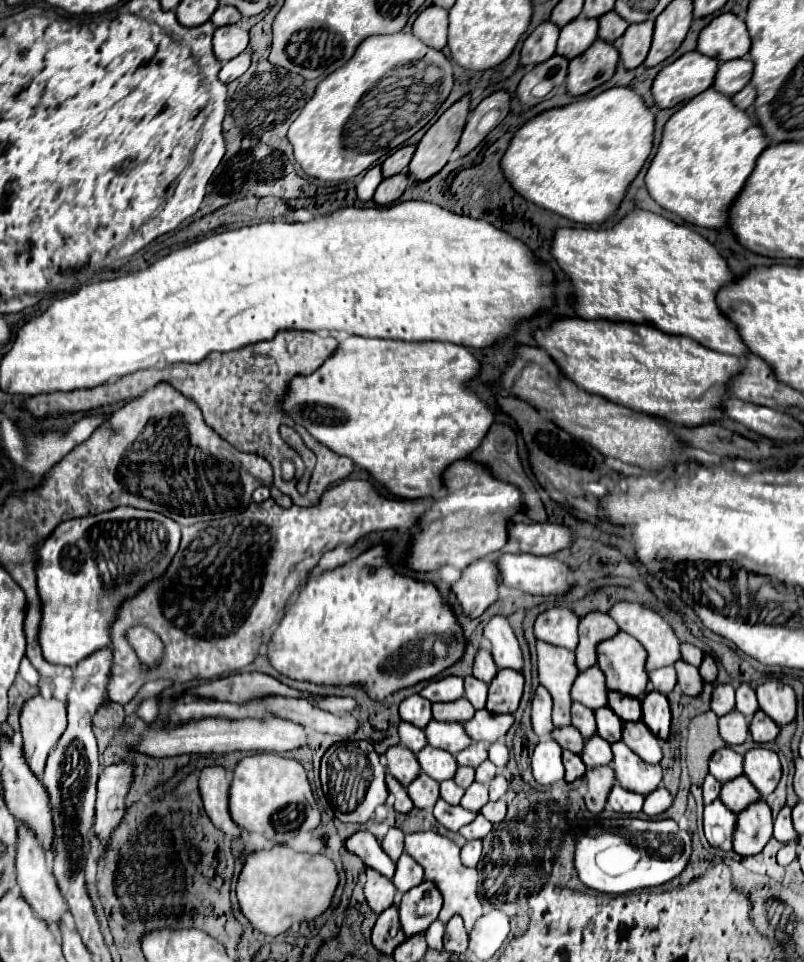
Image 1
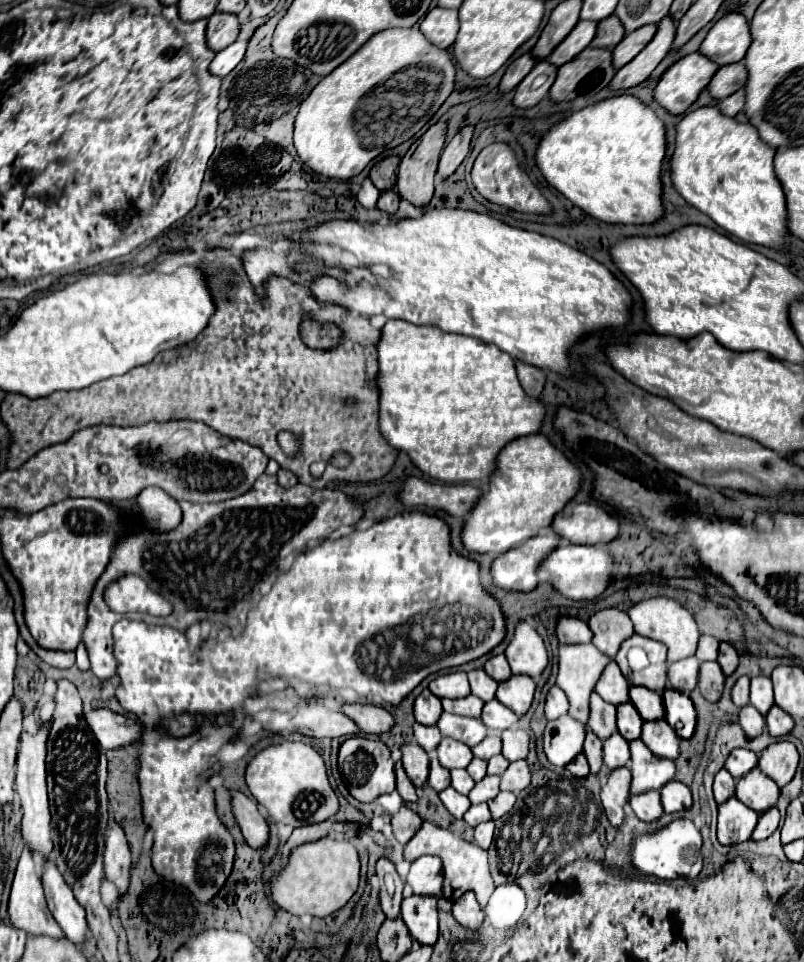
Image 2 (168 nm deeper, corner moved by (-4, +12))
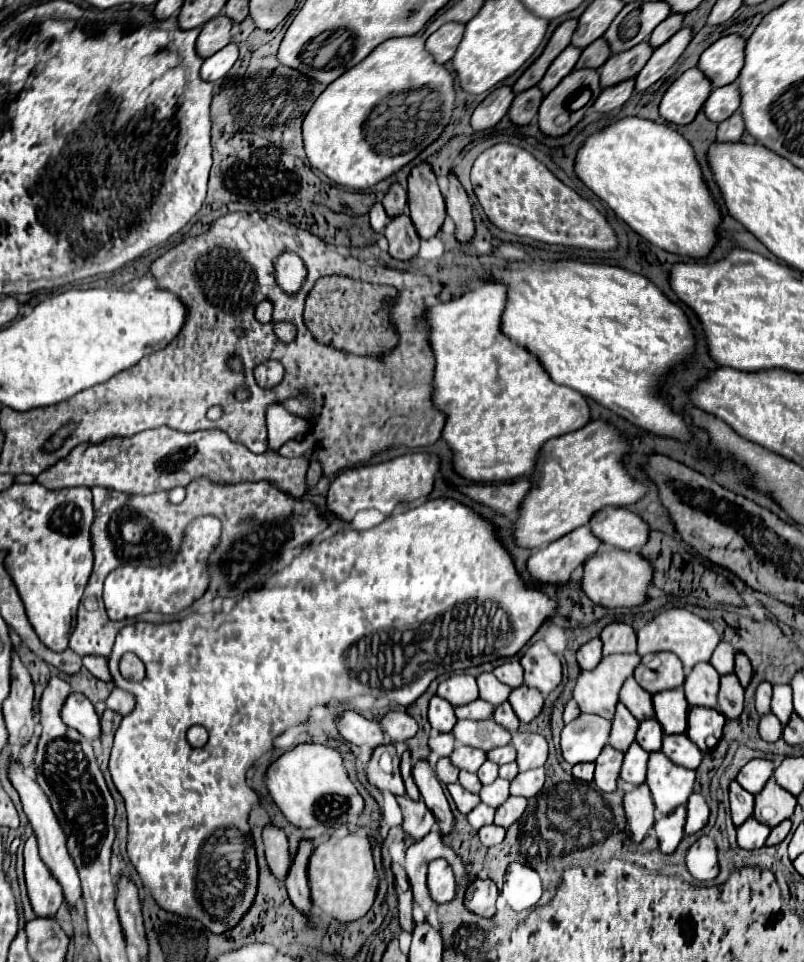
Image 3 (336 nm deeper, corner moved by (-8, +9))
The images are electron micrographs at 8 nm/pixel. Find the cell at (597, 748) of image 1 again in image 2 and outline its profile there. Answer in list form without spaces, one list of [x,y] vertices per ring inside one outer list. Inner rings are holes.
[[[619,732],[603,740],[603,764],[607,768],[625,766],[627,762],[629,762],[629,742]]]

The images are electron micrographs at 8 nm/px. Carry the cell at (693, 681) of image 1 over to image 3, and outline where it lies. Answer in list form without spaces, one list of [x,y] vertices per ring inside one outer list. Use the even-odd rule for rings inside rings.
[[[735,673],[723,675],[717,711],[723,713],[727,719],[737,719],[743,713],[743,703],[745,703],[745,689],[741,687],[737,675]]]

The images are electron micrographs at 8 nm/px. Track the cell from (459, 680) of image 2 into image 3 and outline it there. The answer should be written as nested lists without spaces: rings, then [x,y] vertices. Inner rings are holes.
[[[453,675],[453,677],[445,679],[443,683],[439,683],[437,695],[443,697],[445,701],[449,701],[453,707],[459,707],[459,705],[467,705],[467,703],[475,701],[479,697],[479,691],[477,691],[475,677]]]

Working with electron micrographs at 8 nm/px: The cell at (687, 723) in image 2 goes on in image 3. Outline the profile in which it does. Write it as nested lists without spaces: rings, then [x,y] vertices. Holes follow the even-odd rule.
[[[691,709],[689,711],[689,727],[687,737],[703,751],[705,739],[709,735],[721,739],[725,727],[725,717],[715,709]]]

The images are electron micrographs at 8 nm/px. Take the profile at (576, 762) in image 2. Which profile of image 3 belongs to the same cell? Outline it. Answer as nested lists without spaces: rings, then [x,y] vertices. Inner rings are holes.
[[[577,763],[573,767],[573,775],[583,781],[593,781],[593,771],[595,771],[595,763]]]

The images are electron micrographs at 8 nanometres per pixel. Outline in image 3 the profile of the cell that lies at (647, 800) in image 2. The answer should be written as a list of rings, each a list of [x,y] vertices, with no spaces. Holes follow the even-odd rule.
[[[679,807],[675,809],[671,815],[659,819],[655,823],[655,831],[657,831],[657,837],[659,837],[659,849],[663,853],[673,853],[681,839],[683,839],[683,827],[685,827],[685,819],[687,819],[687,809],[685,807]]]

